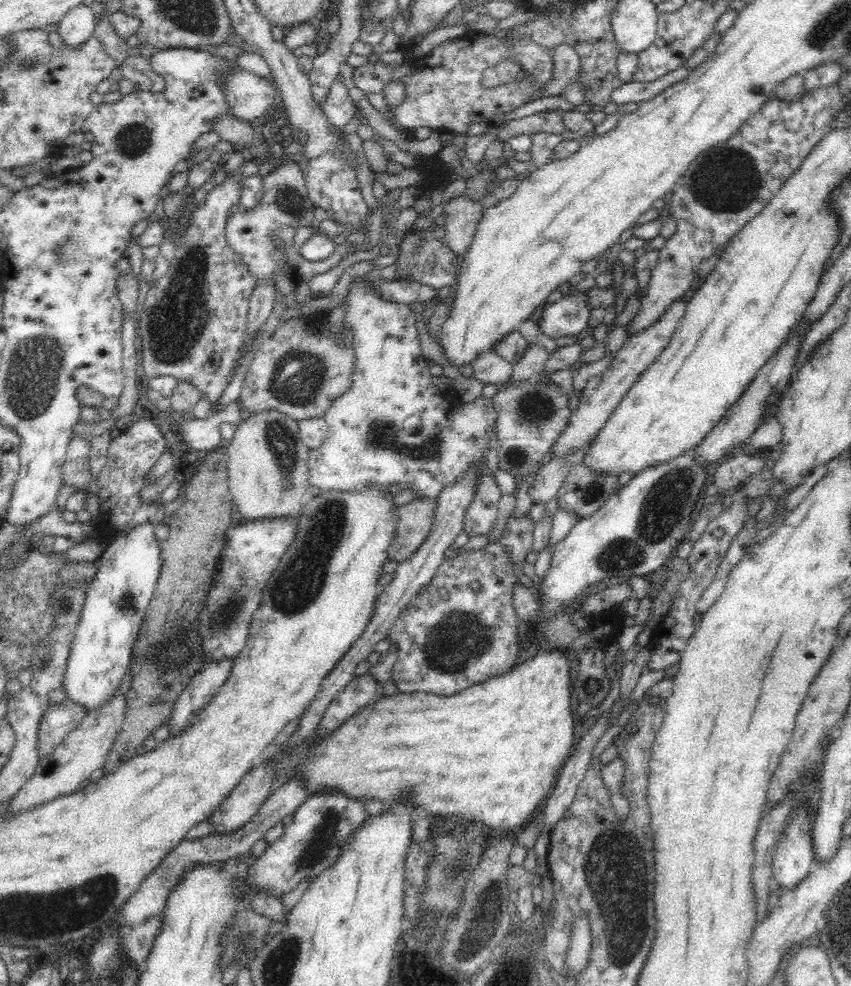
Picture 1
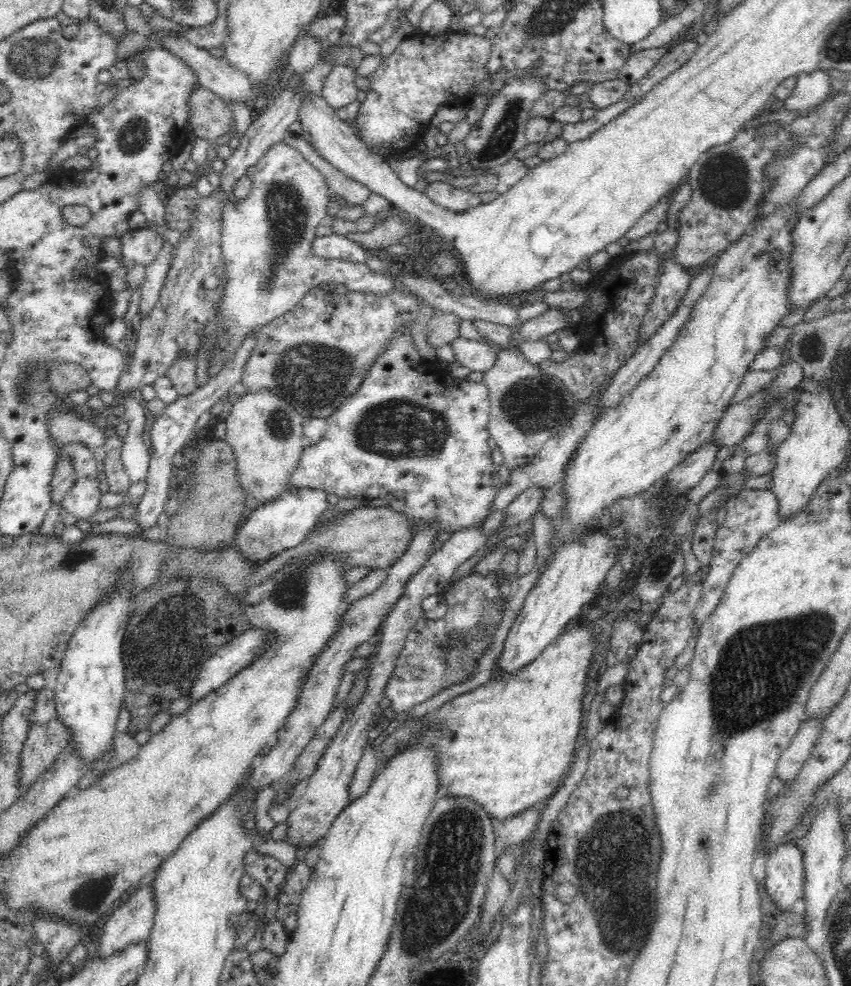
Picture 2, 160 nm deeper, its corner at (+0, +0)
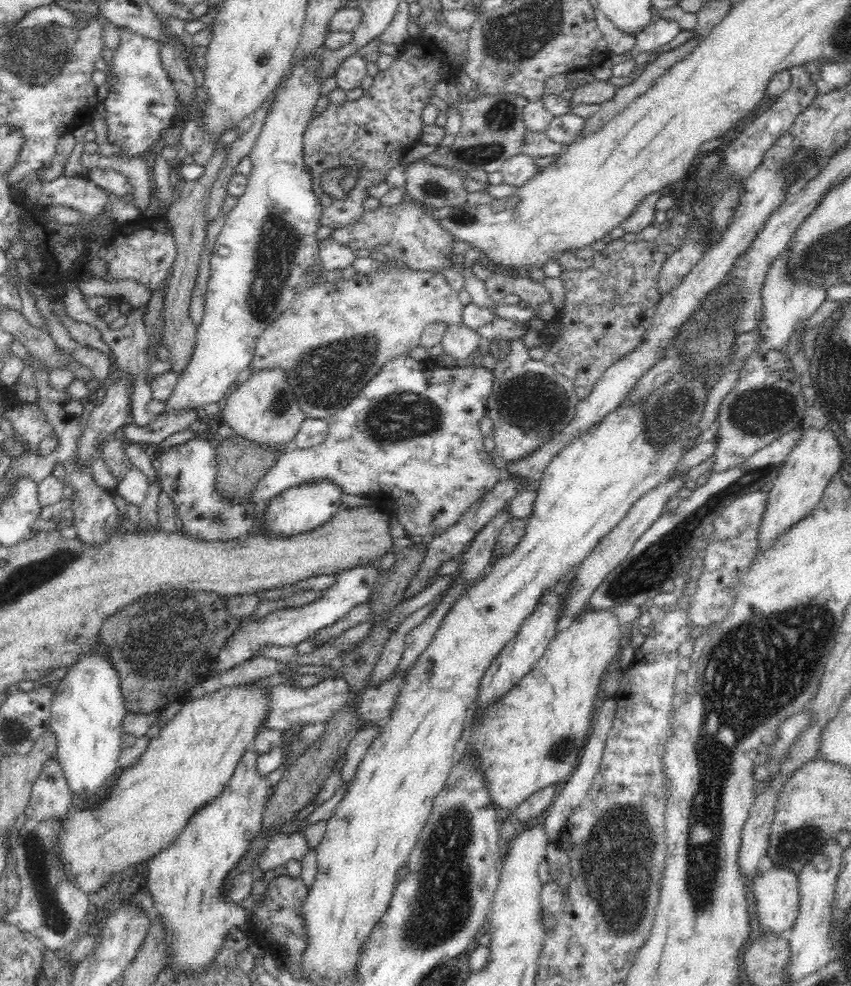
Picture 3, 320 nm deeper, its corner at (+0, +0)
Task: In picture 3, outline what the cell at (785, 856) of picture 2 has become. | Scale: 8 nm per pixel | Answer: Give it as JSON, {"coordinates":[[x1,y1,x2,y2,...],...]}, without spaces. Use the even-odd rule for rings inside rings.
{"coordinates":[[763,867,753,878,758,924,780,937,794,926,799,909,798,876,788,869]]}

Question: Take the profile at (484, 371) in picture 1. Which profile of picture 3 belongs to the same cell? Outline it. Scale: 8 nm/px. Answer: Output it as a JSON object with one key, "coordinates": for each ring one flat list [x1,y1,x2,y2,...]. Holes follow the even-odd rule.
{"coordinates":[[448,325,440,344,443,346,444,353,450,354,455,359,465,359,474,361,474,356,478,358,477,346,479,340,475,330,466,326]]}

